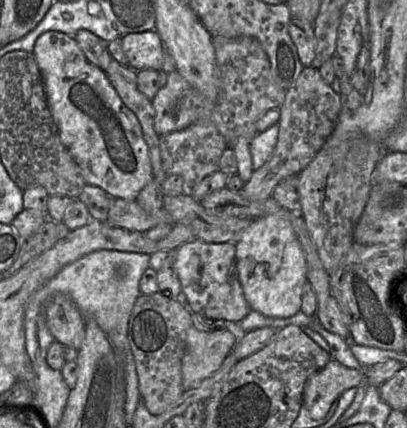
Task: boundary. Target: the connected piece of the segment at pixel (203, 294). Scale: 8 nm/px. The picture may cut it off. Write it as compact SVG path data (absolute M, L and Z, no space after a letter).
M196 239L186 242L176 249L173 268L191 313L238 323L252 310L237 276L235 243L206 243Z

